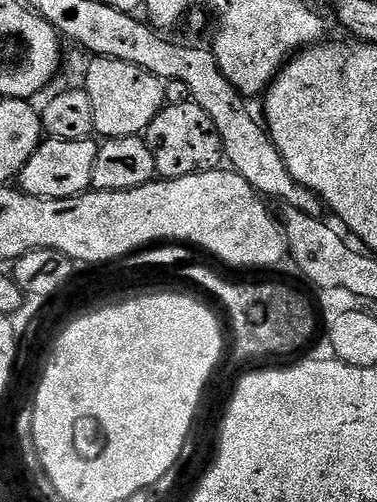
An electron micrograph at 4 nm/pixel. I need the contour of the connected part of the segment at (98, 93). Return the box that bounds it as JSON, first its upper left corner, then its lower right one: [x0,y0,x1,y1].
[82,57,165,139]

